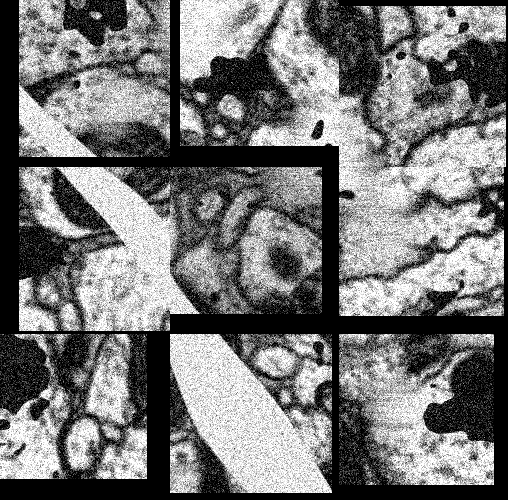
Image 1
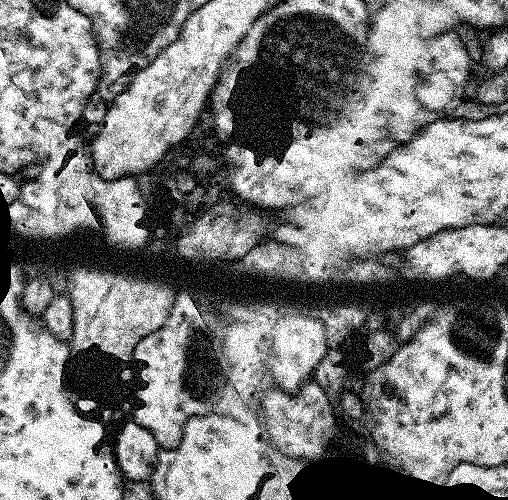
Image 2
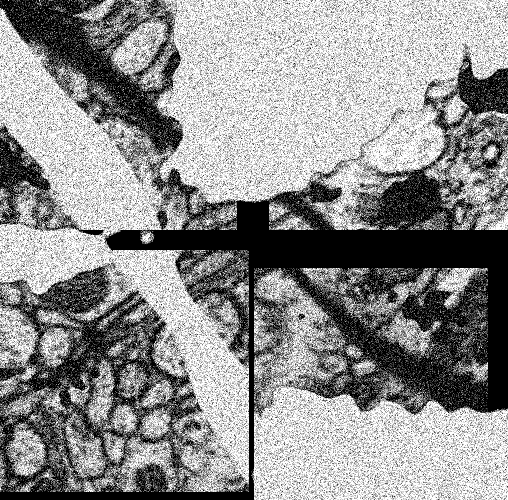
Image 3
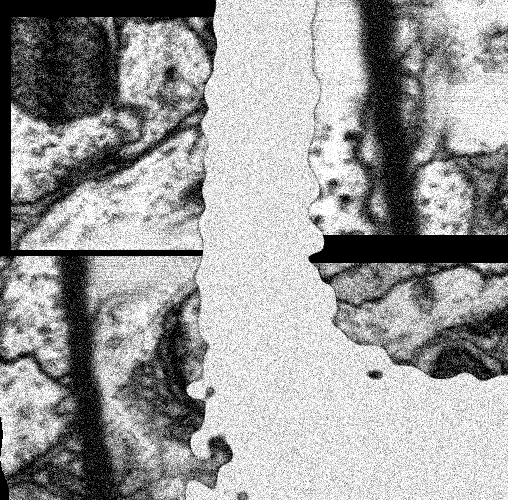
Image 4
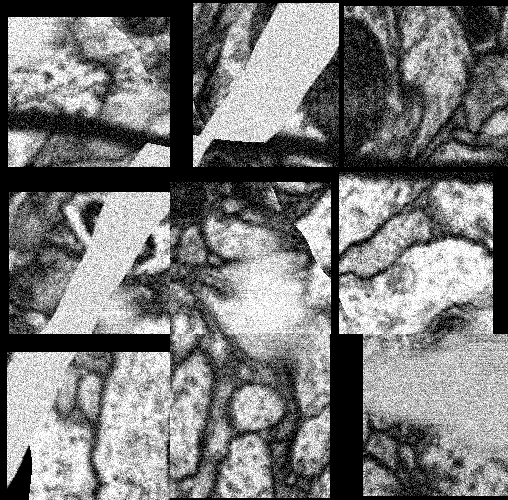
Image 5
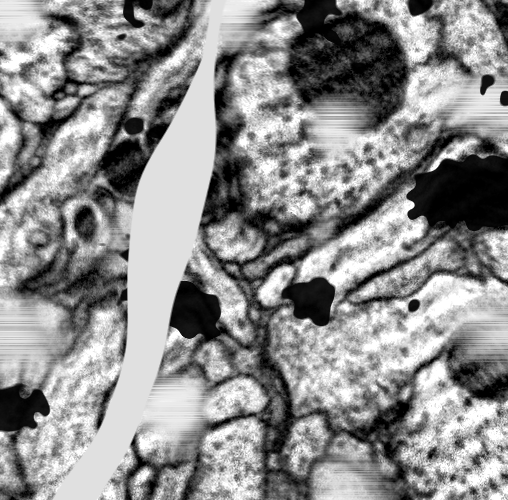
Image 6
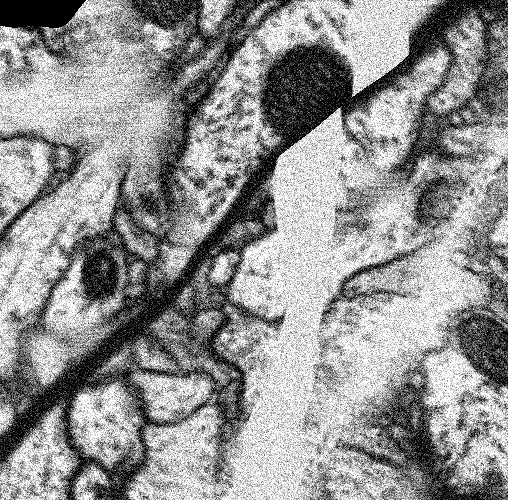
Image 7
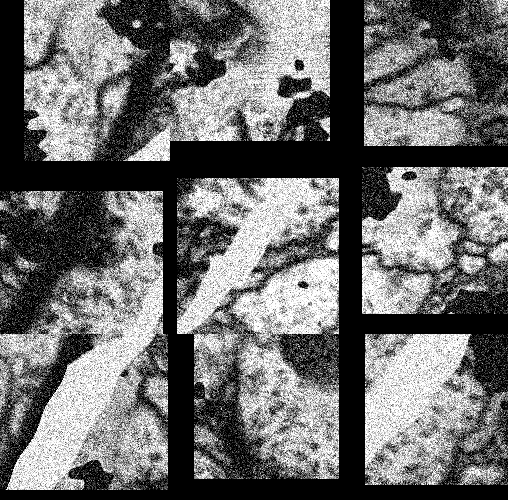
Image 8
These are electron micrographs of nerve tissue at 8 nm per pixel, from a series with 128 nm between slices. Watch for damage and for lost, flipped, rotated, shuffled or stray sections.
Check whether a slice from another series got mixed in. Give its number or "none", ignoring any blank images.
3

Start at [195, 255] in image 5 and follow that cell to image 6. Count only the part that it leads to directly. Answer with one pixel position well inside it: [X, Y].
[232, 307]

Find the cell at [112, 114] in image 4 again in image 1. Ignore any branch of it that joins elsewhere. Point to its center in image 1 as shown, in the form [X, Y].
[325, 53]

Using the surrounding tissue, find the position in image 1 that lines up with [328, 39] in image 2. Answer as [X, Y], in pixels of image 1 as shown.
[351, 17]

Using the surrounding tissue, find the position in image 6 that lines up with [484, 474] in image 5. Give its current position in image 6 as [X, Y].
[455, 475]

